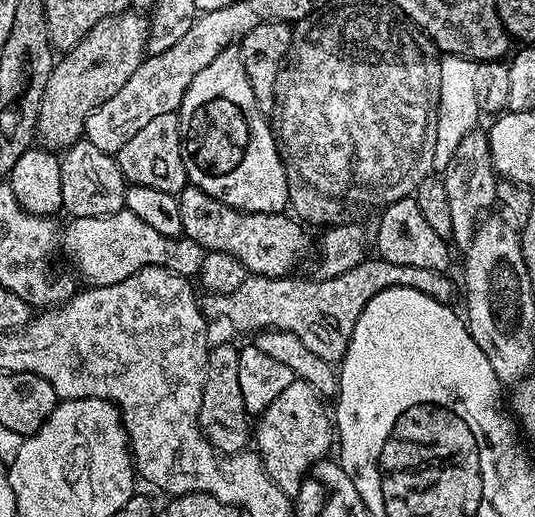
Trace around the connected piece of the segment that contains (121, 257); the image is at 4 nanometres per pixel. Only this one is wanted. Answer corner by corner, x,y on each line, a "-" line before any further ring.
126,210
113,216
72,218
67,222
69,224
62,228
62,252
72,259
73,266
80,271
79,279
88,280
84,282
98,288
122,282
122,278
130,278
130,274
138,274
138,270
150,266
192,278
199,273
206,255
204,249
192,240
158,234
158,230
146,226
142,218

